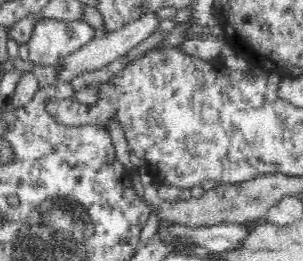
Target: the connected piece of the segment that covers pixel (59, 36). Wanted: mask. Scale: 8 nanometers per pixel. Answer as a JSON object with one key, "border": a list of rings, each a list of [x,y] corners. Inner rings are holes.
{"border":[[[37,18],[27,40],[28,59],[36,65],[55,65],[63,56],[91,42],[96,30],[82,20]]]}

